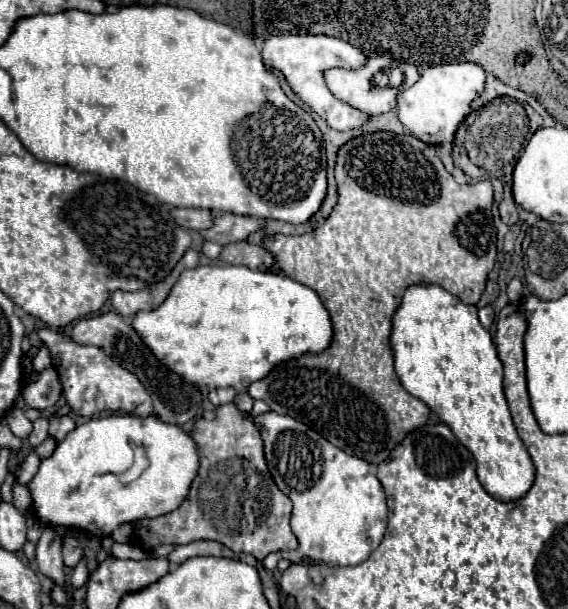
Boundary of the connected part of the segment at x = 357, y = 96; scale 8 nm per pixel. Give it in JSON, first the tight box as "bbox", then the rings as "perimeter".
{"bbox":[324,57,400,115],"perimeter":[[[368,57],[362,67],[356,69],[344,69],[344,67],[332,67],[324,71],[324,79],[328,89],[336,99],[342,103],[348,103],[366,115],[382,115],[388,111],[394,111],[396,107],[396,93],[400,89],[380,89],[372,83],[372,77],[376,71],[382,71],[384,67],[390,67],[390,57]]]}

